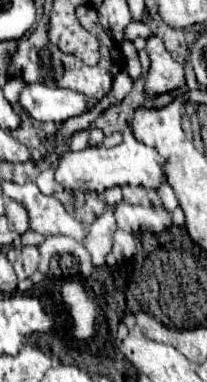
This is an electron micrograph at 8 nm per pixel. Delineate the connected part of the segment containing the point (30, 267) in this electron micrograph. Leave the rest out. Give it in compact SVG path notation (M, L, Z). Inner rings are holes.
M25 246L25 248L21 248L19 262L23 266L25 276L29 278L37 270L37 262L39 262L39 250L37 250L37 246Z

